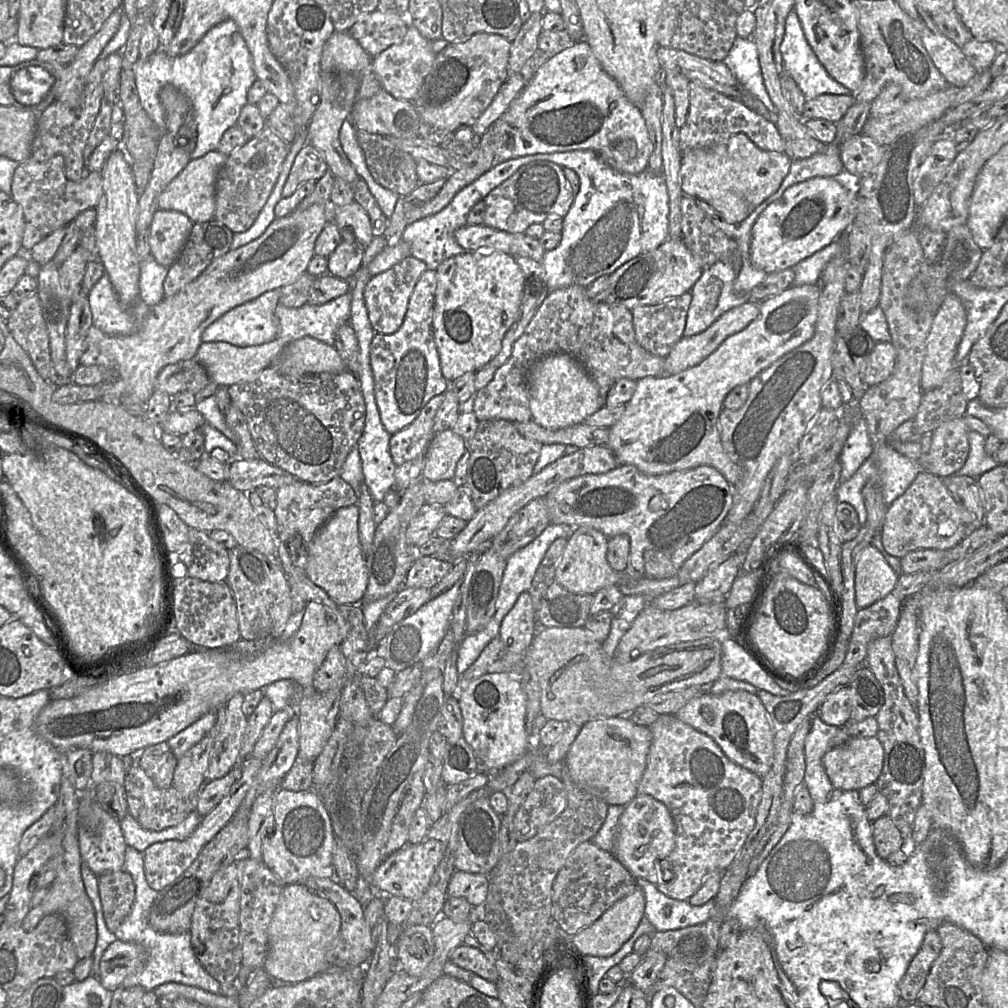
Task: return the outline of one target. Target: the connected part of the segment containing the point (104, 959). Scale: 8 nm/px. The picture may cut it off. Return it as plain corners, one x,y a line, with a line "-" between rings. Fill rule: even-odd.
116,939
101,957
97,978
104,988
114,991
126,977
140,970
144,961
145,952
139,945

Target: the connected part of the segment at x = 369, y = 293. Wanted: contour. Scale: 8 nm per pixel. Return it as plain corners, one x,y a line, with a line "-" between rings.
407,256
388,270
371,277
364,288
364,301
375,333
392,334
400,328
411,293
420,276
427,269
423,261
413,256

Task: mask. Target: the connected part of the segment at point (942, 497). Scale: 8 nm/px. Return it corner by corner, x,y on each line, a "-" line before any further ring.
921,469
908,489
887,507
881,540
888,554
901,559
915,550
951,549
975,530
975,521
953,499
942,479

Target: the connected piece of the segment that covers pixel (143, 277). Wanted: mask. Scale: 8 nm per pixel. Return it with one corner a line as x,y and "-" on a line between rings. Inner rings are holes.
149,254
140,264
139,299
149,308
164,298
164,280
169,268
160,265

